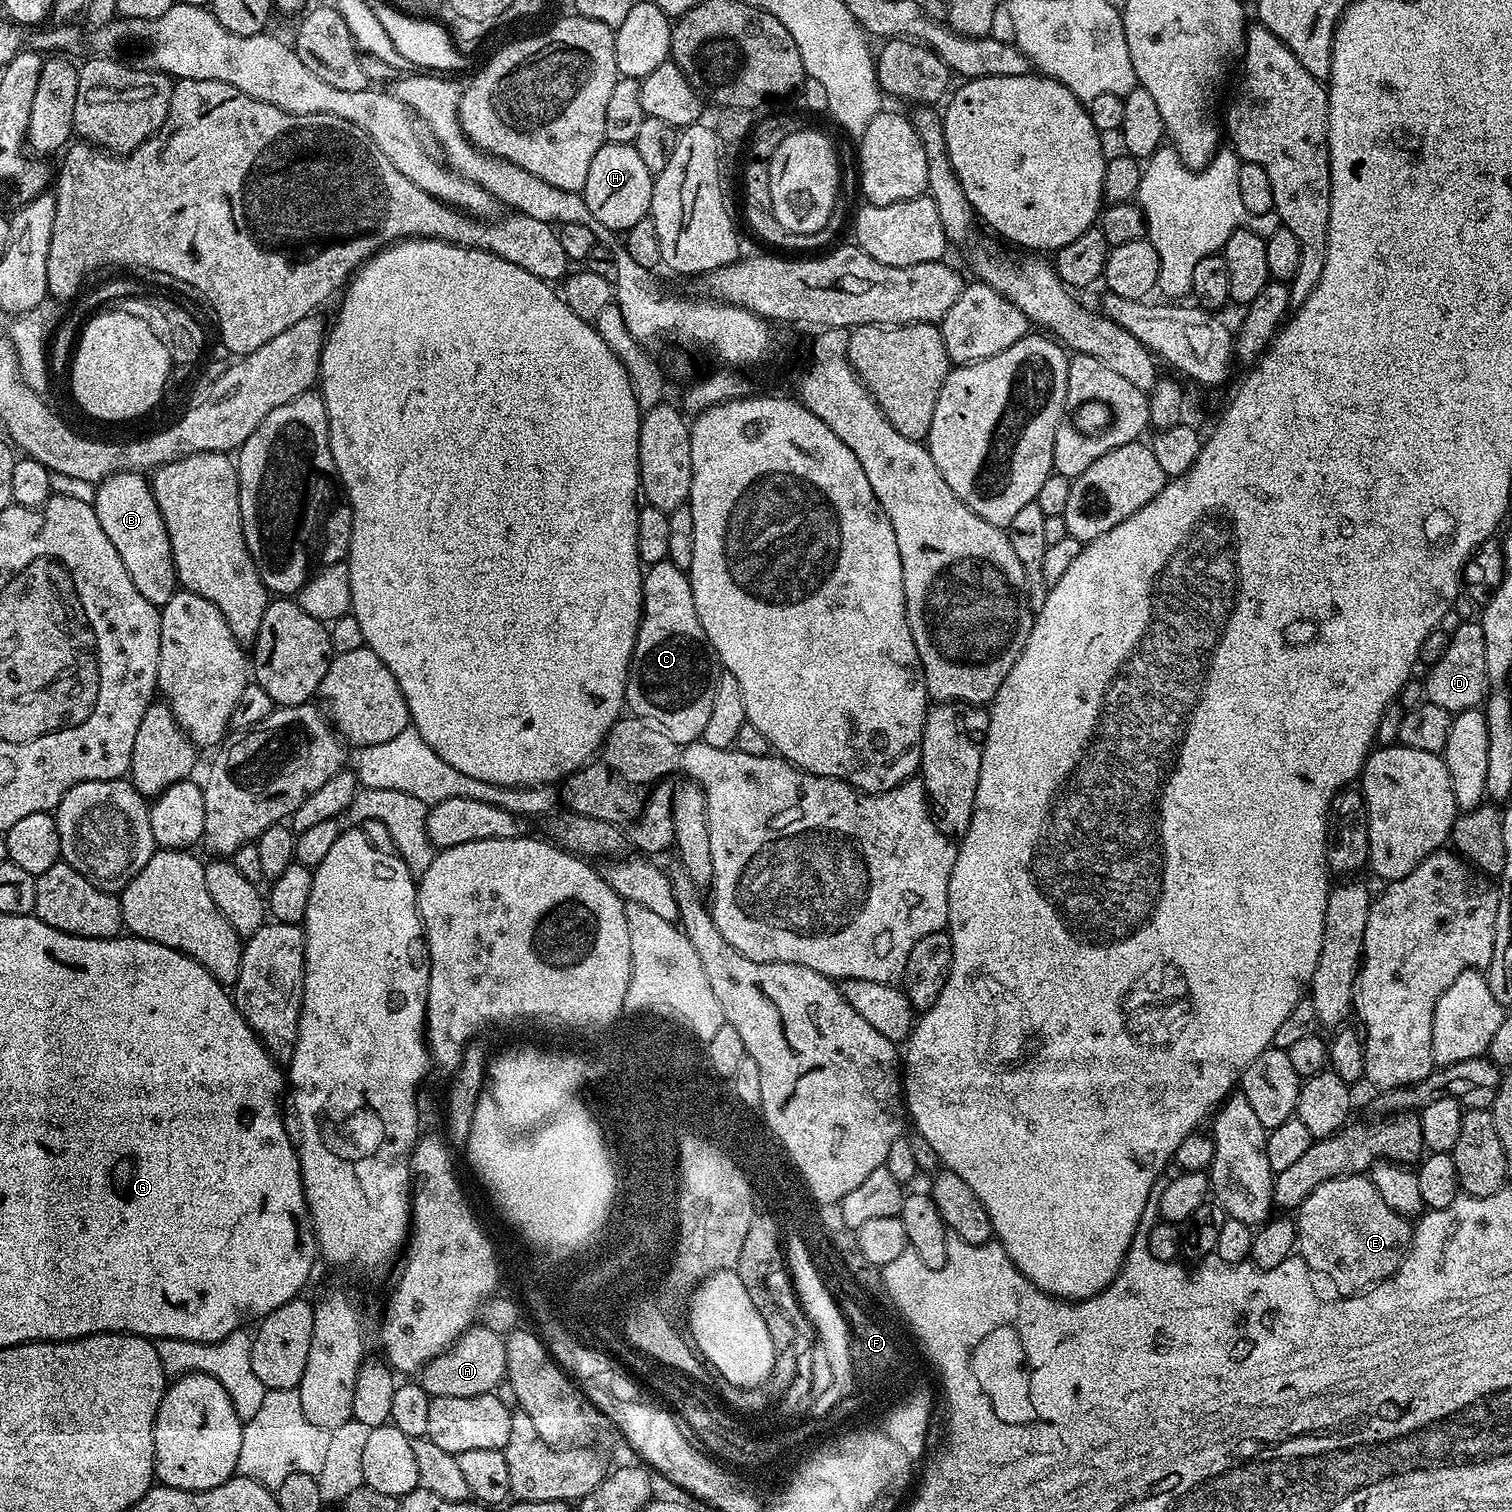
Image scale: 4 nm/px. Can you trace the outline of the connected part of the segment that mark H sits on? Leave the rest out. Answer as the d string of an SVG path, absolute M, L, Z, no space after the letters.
M605 142L598 154L594 154L594 162L590 162L582 195L586 206L590 206L590 214L598 218L601 229L609 228L612 232L624 234L634 226L634 222L642 222L651 213L653 183L654 173L646 170L635 143Z

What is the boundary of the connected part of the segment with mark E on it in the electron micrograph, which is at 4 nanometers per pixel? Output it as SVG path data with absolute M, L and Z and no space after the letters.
M1349 1174L1347 1176L1335 1176L1333 1180L1322 1182L1300 1203L1295 1213L1296 1243L1299 1248L1298 1255L1303 1260L1312 1260L1317 1266L1326 1266L1330 1270L1336 1283L1346 1291L1360 1292L1364 1287L1384 1278L1393 1268L1396 1262L1401 1261L1412 1246L1413 1225L1409 1217L1391 1210L1379 1210L1364 1208L1364 1204L1382 1205L1382 1194L1372 1185L1371 1179L1364 1174Z

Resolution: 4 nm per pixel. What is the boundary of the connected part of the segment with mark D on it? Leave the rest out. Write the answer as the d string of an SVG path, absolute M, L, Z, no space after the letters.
M1475 619L1460 624L1452 632L1444 653L1432 664L1428 677L1422 680L1424 699L1450 713L1480 708L1490 692L1486 674L1486 641L1482 638L1482 626Z

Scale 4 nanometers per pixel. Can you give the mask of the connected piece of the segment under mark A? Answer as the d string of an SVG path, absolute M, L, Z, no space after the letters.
M473 1326L463 1332L445 1352L424 1365L418 1382L431 1397L474 1398L495 1393L496 1387L508 1375L504 1342L505 1337L501 1333L483 1326Z

